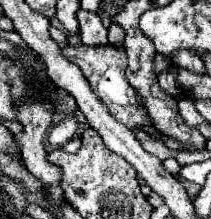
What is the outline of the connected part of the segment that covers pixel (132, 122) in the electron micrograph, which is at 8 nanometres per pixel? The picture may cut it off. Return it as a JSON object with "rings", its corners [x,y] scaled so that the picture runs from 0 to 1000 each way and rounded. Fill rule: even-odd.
{"rings":[[[403,201],[384,210],[308,210],[289,219],[289,247],[365,292],[393,329],[393,347],[412,356],[412,374],[431,384],[441,420],[460,429],[460,447],[507,484],[517,521],[536,539],[555,539],[573,566],[592,566],[602,584],[621,575],[659,575],[668,594],[687,594],[697,612],[725,612],[735,584],[697,575],[706,530],[687,511],[687,493],[659,475],[659,457],[640,447],[640,402],[602,374],[592,356],[592,320],[602,320],[602,274],[592,274],[592,228],[555,228],[536,210],[498,210],[498,219],[422,219]]]}

